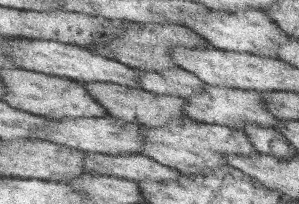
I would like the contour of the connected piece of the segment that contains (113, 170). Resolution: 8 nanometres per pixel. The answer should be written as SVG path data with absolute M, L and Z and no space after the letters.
M86 152L86 167L99 175L108 175L134 181L179 180L182 172L159 164L153 158L140 154L114 156L111 154Z

